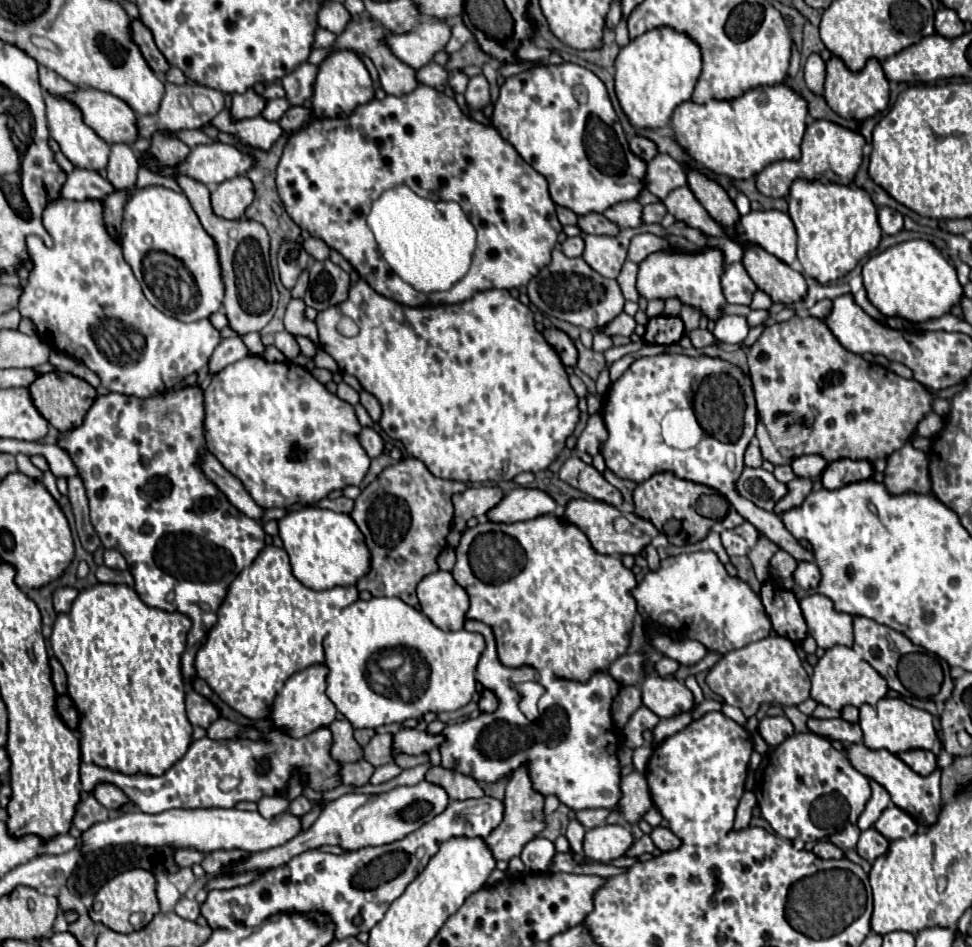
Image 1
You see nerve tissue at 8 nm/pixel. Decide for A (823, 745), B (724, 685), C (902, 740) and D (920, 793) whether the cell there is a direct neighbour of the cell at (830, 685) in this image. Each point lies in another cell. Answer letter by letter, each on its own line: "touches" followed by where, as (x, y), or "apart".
A: apart
B: touches (810, 687)
C: touches (872, 705)
D: apart

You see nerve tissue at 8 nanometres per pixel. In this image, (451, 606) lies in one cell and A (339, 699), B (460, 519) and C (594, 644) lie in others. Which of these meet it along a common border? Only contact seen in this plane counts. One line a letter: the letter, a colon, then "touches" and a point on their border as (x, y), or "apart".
A: touches (435, 624)
B: apart
C: touches (465, 591)

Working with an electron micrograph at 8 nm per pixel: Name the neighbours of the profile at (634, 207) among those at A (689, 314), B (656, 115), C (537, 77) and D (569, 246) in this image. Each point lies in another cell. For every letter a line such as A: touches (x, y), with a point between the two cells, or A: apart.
A: apart
B: apart
C: touches (619, 201)
D: apart

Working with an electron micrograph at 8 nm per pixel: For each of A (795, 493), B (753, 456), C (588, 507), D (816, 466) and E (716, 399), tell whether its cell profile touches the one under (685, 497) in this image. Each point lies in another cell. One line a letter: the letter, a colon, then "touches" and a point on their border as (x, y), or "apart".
A: apart
B: apart
C: touches (648, 520)
D: apart
E: touches (682, 478)

